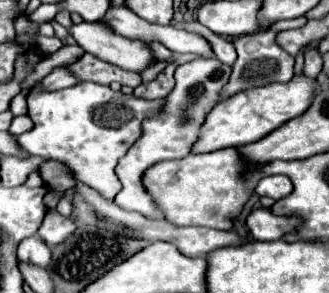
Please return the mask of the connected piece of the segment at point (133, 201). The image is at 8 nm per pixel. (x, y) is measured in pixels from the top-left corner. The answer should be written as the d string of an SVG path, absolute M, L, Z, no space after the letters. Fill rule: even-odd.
M196 58L192 62L180 64L176 68L176 84L172 92L164 98L164 104L156 116L142 120L142 136L134 142L134 146L120 158L116 166L116 174L122 182L122 190L116 194L114 204L128 212L138 212L150 220L164 220L164 212L156 206L154 198L142 186L144 172L162 160L184 158L192 152L192 146L198 140L200 128L208 116L208 112L220 102L220 92L230 78L230 66L222 64L216 58Z

